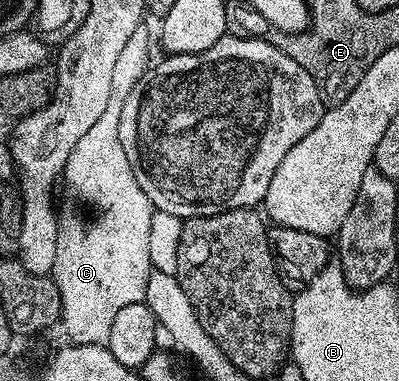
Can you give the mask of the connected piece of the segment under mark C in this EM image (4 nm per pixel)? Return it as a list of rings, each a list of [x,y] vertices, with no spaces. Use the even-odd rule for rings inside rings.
[[[142,26],[130,34],[126,46],[122,46],[122,54],[118,54],[118,62],[114,62],[106,110],[98,122],[86,130],[85,136],[78,138],[78,146],[74,146],[62,173],[63,183],[68,183],[73,194],[96,211],[96,220],[90,221],[88,228],[61,223],[58,250],[50,273],[60,295],[59,323],[64,324],[67,339],[73,344],[107,345],[114,317],[122,306],[143,301],[146,282],[153,272],[149,237],[154,209],[150,198],[146,198],[138,186],[126,150],[122,150],[122,138],[118,138],[122,106],[130,90],[134,90],[134,82],[138,82],[149,67],[148,32],[147,27]]]

